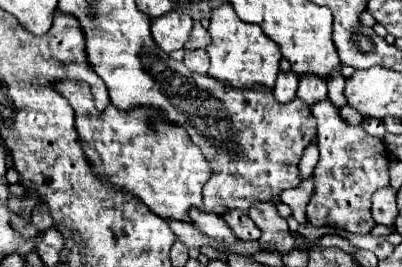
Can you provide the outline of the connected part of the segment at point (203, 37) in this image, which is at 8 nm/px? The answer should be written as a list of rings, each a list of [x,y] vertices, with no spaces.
[[[194,22],[192,32],[190,32],[190,40],[186,42],[186,50],[198,50],[198,48],[206,48],[210,44],[210,34],[204,26],[200,26],[200,22]]]

